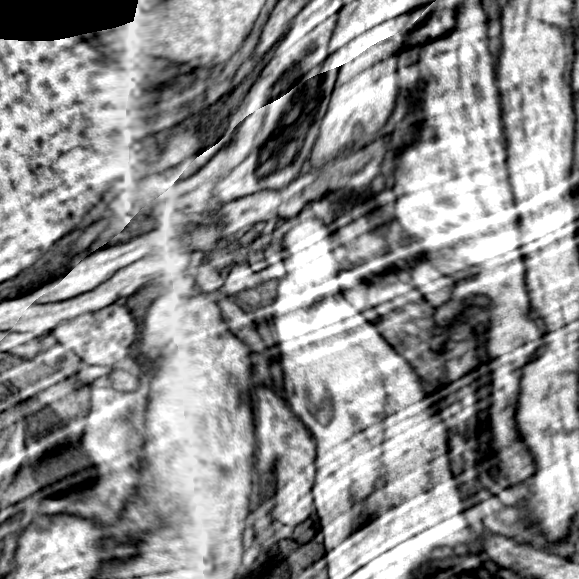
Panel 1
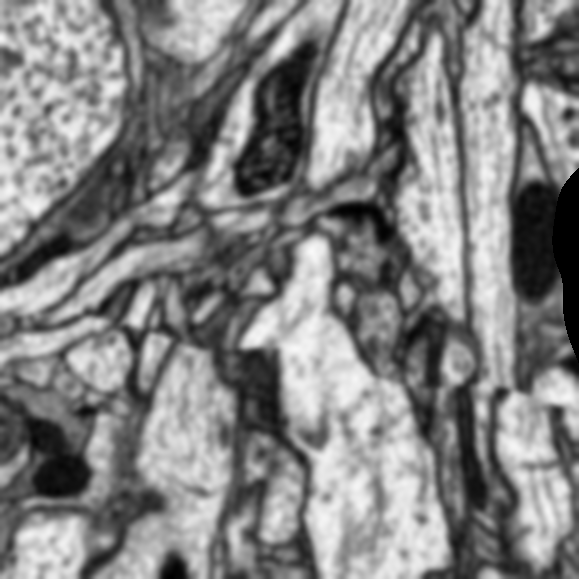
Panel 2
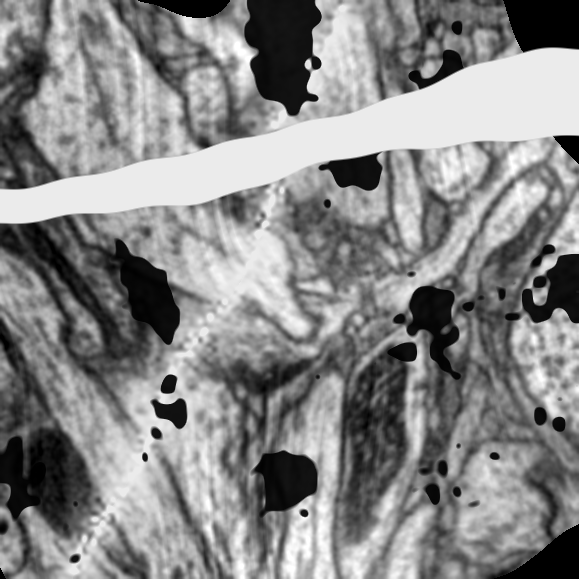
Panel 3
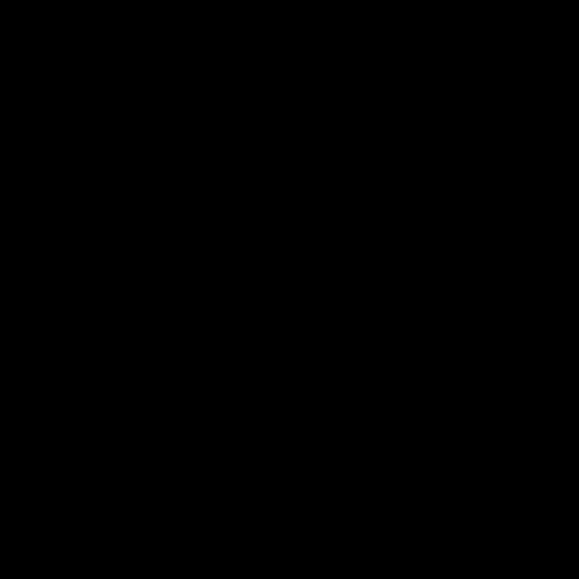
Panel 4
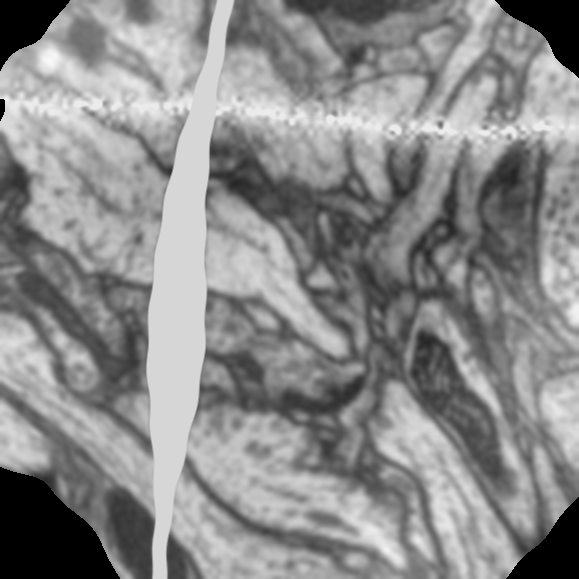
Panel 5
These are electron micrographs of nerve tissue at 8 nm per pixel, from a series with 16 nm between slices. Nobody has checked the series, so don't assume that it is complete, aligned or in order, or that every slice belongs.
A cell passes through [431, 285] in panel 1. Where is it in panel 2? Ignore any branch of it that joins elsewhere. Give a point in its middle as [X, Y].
[409, 294]

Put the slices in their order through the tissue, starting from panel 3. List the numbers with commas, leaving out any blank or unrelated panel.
3, 5, 2, 1

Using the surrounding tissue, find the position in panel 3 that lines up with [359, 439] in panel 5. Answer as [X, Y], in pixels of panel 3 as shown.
[269, 440]

